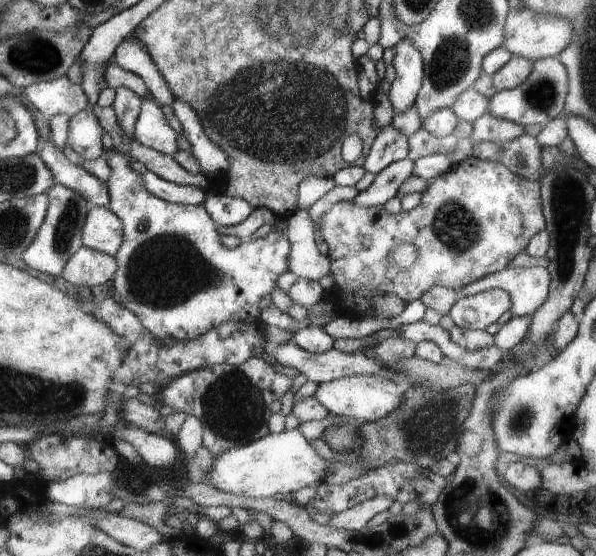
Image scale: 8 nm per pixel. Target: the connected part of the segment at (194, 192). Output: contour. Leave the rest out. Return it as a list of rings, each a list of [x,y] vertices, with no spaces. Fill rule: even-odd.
[[[150,170],[142,173],[144,187],[154,197],[178,205],[201,205],[204,203],[205,192],[194,186],[179,186],[154,175]]]

